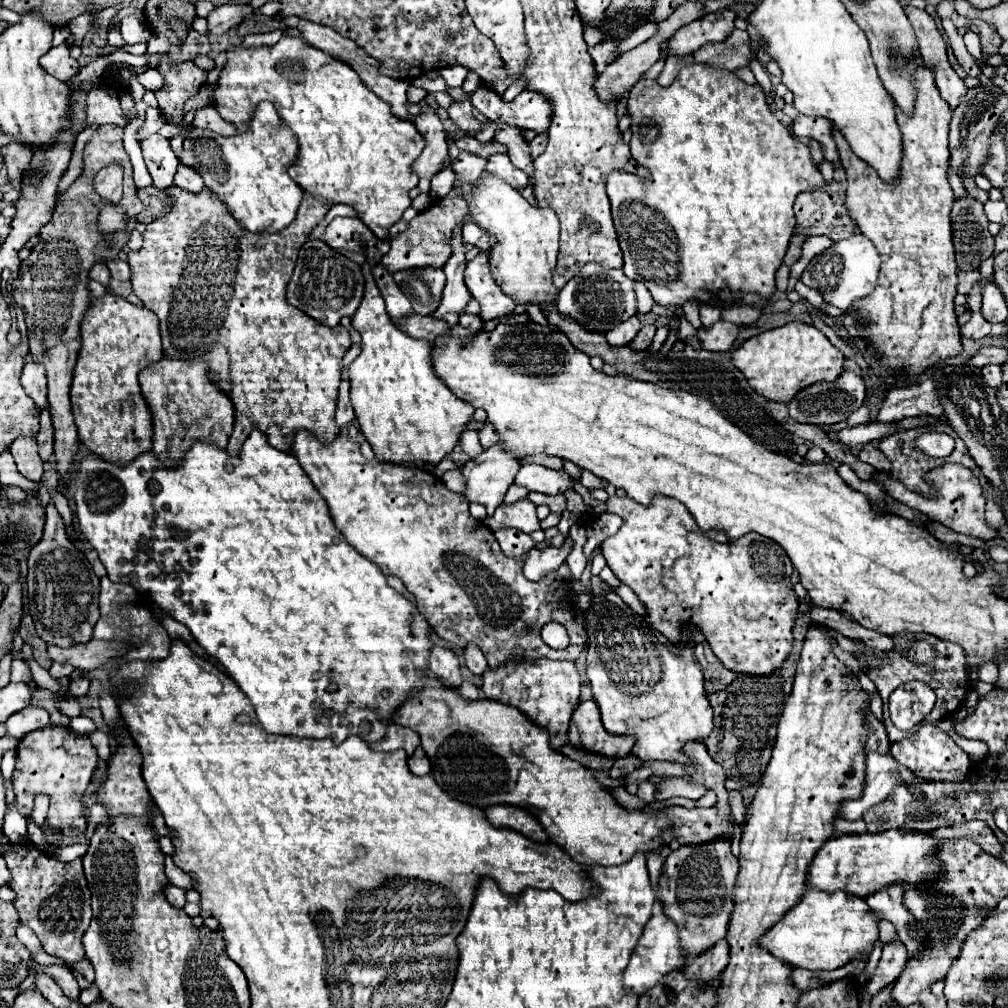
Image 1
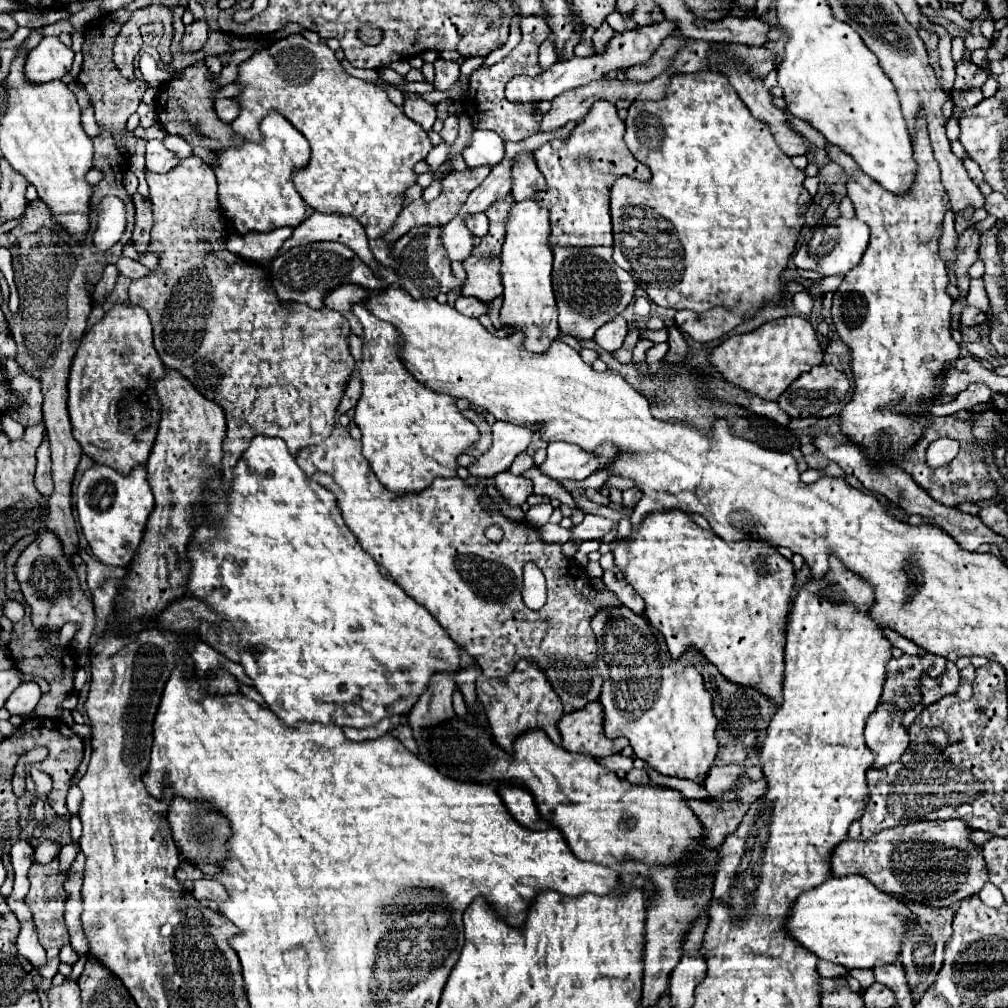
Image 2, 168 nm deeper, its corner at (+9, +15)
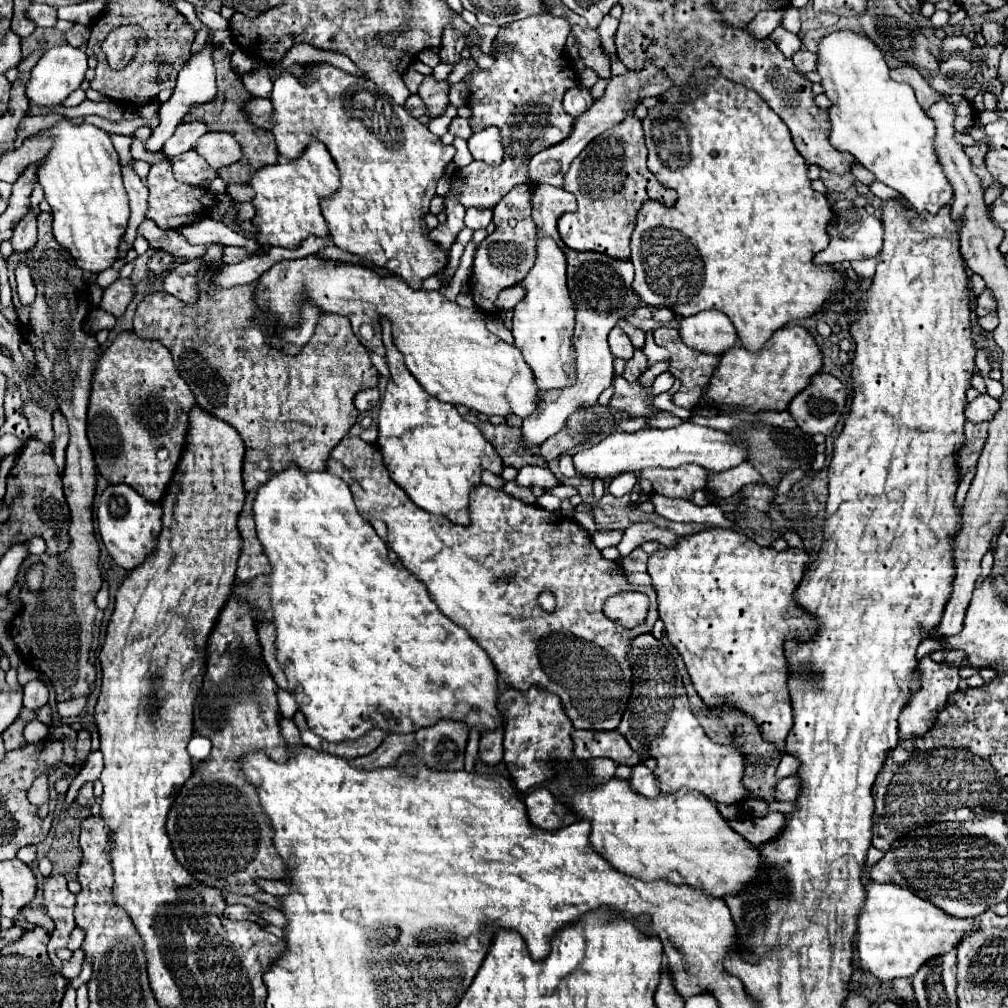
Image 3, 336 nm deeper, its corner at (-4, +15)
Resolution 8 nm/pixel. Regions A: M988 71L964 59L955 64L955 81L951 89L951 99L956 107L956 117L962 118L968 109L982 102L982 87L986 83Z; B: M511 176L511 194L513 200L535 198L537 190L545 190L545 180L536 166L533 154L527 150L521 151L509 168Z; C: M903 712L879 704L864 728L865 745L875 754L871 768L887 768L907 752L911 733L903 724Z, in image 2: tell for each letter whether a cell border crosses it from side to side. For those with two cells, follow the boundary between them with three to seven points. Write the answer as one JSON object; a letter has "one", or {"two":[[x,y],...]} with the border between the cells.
{"A":"one","B":"one","C":"one"}

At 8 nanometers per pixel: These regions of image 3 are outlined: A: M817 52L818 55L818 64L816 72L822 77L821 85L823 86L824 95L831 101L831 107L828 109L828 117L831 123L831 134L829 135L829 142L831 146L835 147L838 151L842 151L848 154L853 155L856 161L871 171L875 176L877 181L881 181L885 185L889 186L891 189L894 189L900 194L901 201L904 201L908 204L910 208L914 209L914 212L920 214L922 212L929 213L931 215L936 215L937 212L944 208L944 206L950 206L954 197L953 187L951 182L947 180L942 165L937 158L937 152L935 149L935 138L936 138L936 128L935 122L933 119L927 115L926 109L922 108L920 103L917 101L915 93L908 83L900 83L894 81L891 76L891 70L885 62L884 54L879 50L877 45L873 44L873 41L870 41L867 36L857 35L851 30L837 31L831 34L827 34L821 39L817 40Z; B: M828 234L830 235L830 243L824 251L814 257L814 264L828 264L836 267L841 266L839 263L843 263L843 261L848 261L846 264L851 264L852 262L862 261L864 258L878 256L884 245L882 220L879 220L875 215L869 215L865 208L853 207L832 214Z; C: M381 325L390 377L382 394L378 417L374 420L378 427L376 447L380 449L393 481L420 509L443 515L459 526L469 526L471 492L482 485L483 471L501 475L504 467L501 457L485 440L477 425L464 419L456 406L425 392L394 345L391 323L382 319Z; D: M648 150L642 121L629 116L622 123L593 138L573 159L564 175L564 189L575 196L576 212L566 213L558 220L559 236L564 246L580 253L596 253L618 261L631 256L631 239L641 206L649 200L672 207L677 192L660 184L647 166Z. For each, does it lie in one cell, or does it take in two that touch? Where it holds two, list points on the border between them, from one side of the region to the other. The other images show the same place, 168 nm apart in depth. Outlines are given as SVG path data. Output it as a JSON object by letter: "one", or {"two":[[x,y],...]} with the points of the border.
{"A":"one","B":"one","C":"one","D":"one"}

